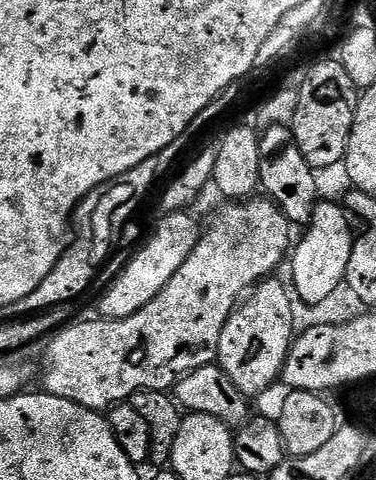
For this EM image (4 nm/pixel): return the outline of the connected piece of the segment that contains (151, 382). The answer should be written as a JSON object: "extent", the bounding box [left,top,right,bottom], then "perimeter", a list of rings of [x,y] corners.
{"extent":[40,199,291,411],"perimeter":[[[242,199],[236,203],[225,203],[225,206],[223,206],[206,225],[203,225],[197,242],[191,251],[191,255],[187,255],[183,267],[179,267],[179,271],[175,271],[175,275],[169,280],[167,287],[163,287],[163,291],[159,291],[159,295],[155,295],[155,299],[151,299],[151,303],[147,303],[147,307],[135,311],[135,315],[131,315],[127,319],[119,319],[118,321],[96,319],[97,321],[79,322],[80,320],[78,320],[76,323],[70,323],[64,326],[60,331],[54,332],[52,336],[48,338],[47,344],[49,344],[49,346],[46,347],[45,354],[41,357],[40,388],[44,390],[44,392],[55,395],[59,399],[67,399],[71,403],[81,405],[84,409],[105,411],[118,403],[128,402],[131,394],[138,393],[144,389],[172,390],[180,377],[185,377],[191,371],[195,371],[204,365],[214,364],[217,355],[219,335],[223,331],[227,319],[233,314],[234,309],[237,308],[239,298],[242,295],[248,294],[258,283],[272,278],[274,274],[276,274],[273,272],[280,267],[281,260],[286,260],[287,254],[291,249],[291,241],[289,245],[291,222],[277,209],[277,206],[274,205],[272,201],[268,199],[262,199],[262,201],[257,200],[258,199]]]}

